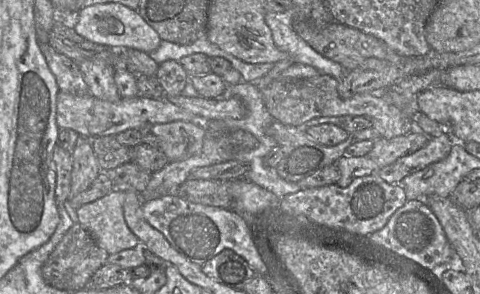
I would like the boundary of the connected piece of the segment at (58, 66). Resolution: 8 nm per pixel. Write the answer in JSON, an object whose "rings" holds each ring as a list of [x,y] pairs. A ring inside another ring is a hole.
{"rings":[[[39,43],[47,65],[55,76],[59,91],[74,95],[88,93],[88,86],[74,61],[58,53],[49,43]]]}

